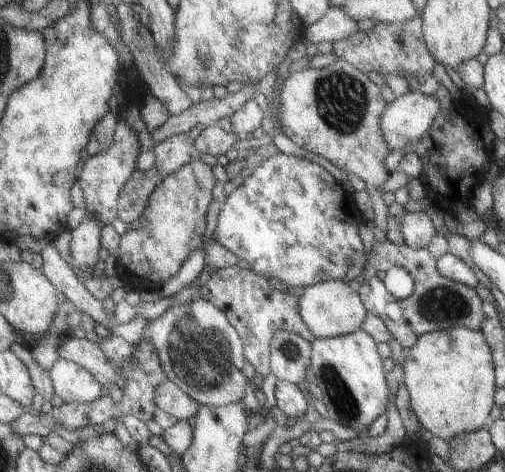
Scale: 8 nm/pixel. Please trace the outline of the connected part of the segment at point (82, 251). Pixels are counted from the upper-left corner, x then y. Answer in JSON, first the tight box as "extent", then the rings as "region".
{"extent":[72,207,105,271],"region":[[[86,207],[86,218],[73,231],[72,254],[74,269],[89,267],[94,271],[100,260],[100,249],[103,248],[103,230],[105,224]]]}

